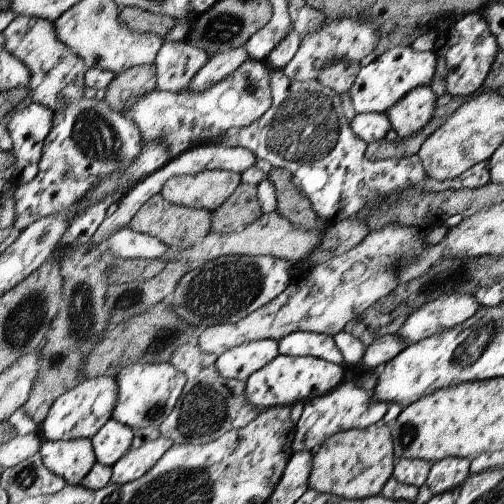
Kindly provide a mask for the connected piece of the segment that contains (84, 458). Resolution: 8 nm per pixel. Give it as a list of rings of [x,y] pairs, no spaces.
[[[90,439],[44,441],[39,448],[44,466],[67,484],[80,486],[82,478],[97,462]]]

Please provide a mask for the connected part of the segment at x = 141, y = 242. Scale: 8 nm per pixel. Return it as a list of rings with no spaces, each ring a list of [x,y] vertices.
[[[128,225],[114,232],[102,248],[122,259],[162,258],[170,247],[148,234],[132,231]]]

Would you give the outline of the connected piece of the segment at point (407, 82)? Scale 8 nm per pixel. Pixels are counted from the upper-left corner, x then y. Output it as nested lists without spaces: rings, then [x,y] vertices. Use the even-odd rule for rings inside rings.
[[[398,46],[362,67],[347,92],[356,113],[386,113],[411,89],[429,85],[435,76],[437,56],[434,51],[416,52],[410,46]]]

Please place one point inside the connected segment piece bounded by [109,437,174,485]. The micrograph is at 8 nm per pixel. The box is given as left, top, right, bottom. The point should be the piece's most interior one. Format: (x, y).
(133, 464)

